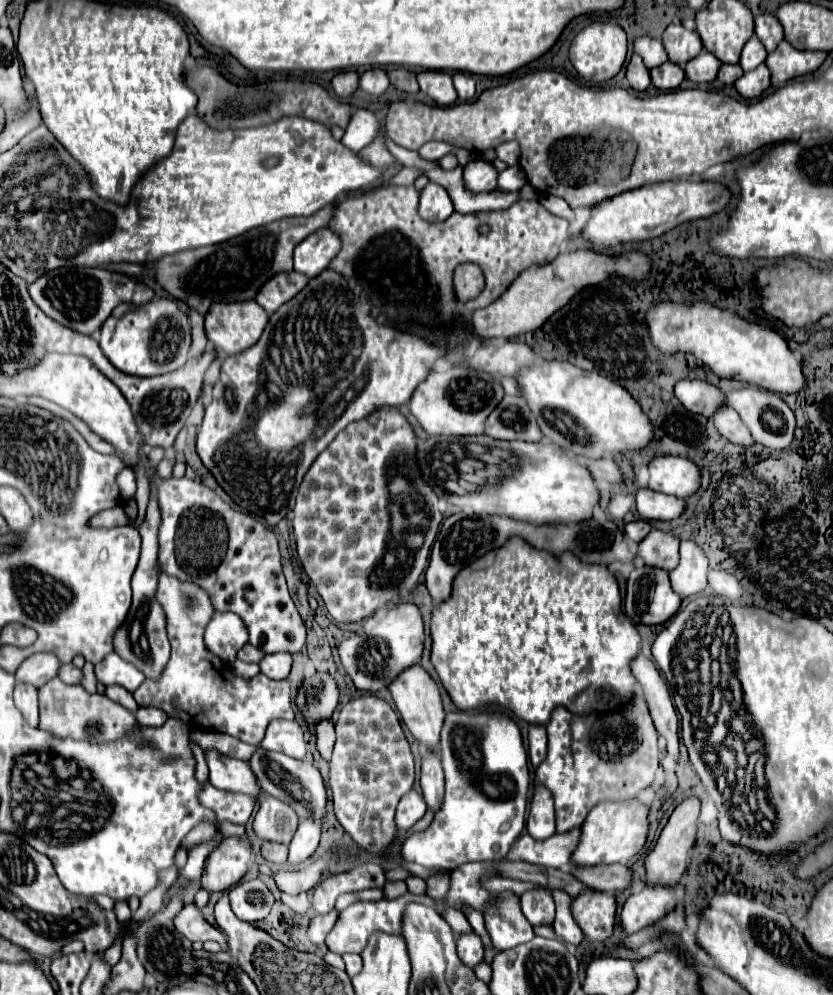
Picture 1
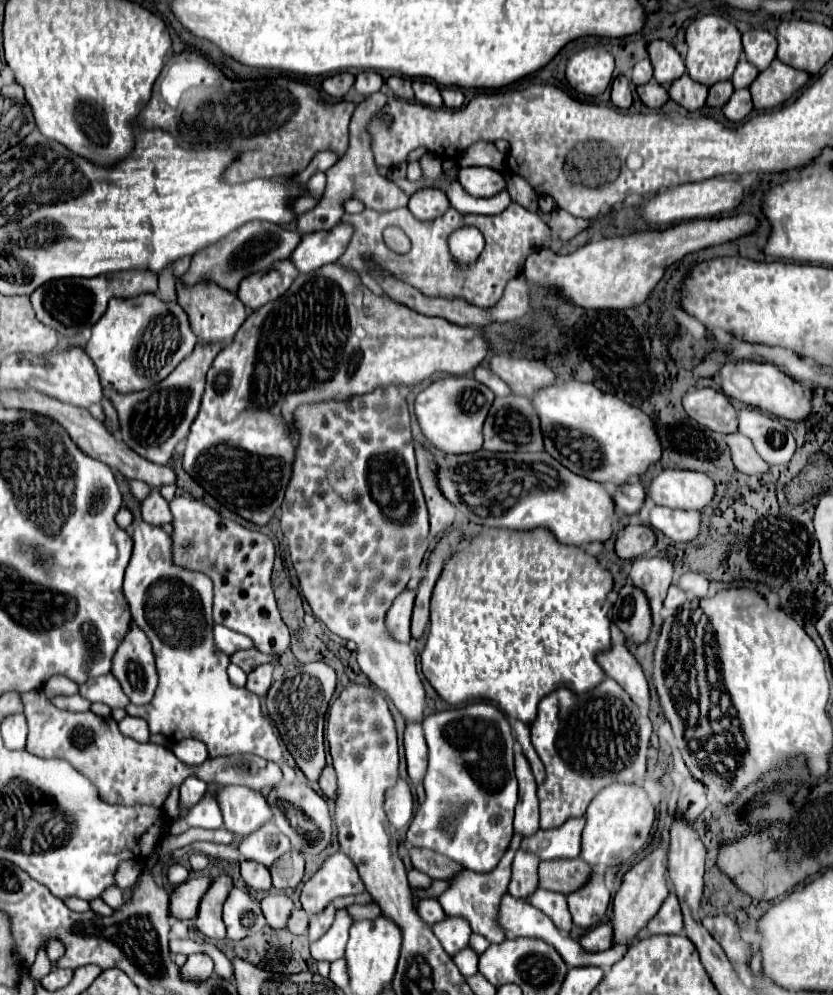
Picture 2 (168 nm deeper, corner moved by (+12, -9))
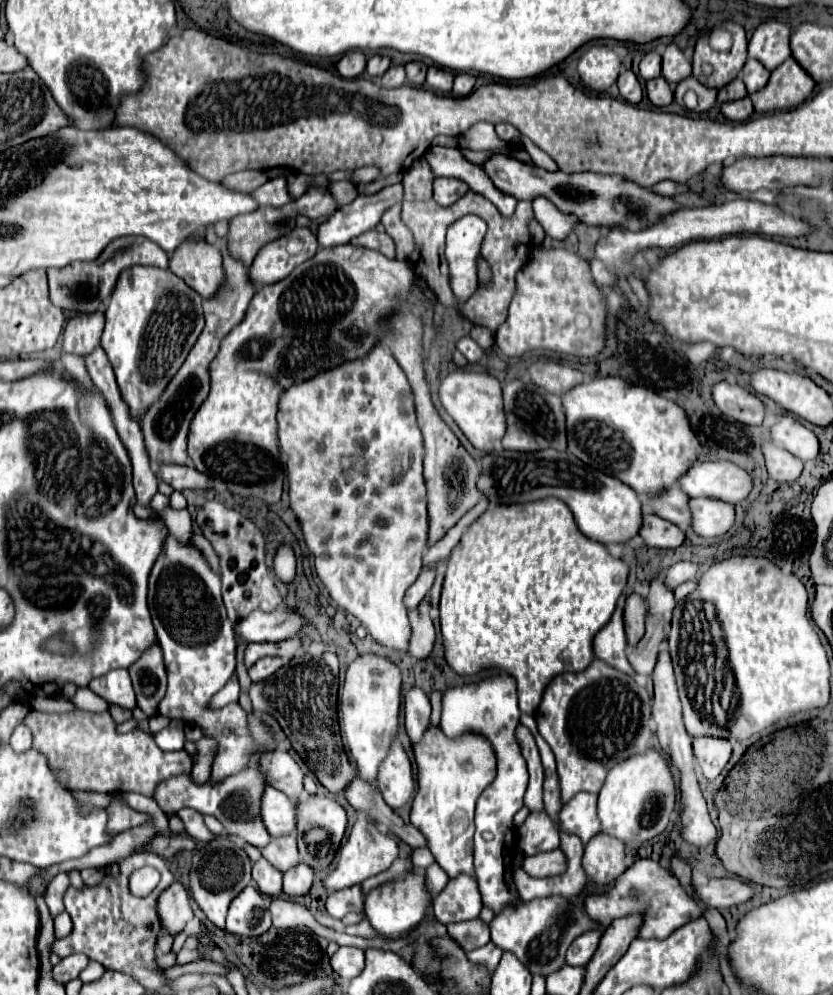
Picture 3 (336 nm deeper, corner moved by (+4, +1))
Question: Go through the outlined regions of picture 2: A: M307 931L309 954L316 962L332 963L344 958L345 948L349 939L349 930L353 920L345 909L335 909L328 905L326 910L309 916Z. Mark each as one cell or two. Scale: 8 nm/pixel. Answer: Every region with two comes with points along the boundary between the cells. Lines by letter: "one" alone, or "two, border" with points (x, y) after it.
A: two, border (337, 909), (331, 925), (321, 937), (309, 944)

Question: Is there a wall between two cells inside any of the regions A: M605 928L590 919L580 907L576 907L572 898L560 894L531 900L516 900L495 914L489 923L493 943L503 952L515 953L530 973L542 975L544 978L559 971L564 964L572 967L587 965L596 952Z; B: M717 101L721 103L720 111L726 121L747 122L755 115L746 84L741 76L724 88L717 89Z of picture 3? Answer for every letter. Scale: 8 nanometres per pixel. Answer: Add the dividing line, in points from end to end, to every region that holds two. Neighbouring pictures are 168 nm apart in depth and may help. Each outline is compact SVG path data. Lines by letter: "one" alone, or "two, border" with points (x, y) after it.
A: two, border (602, 932), (598, 929), (582, 932), (567, 947), (564, 956), (565, 963)
B: two, border (748, 96), (734, 100), (721, 104)

